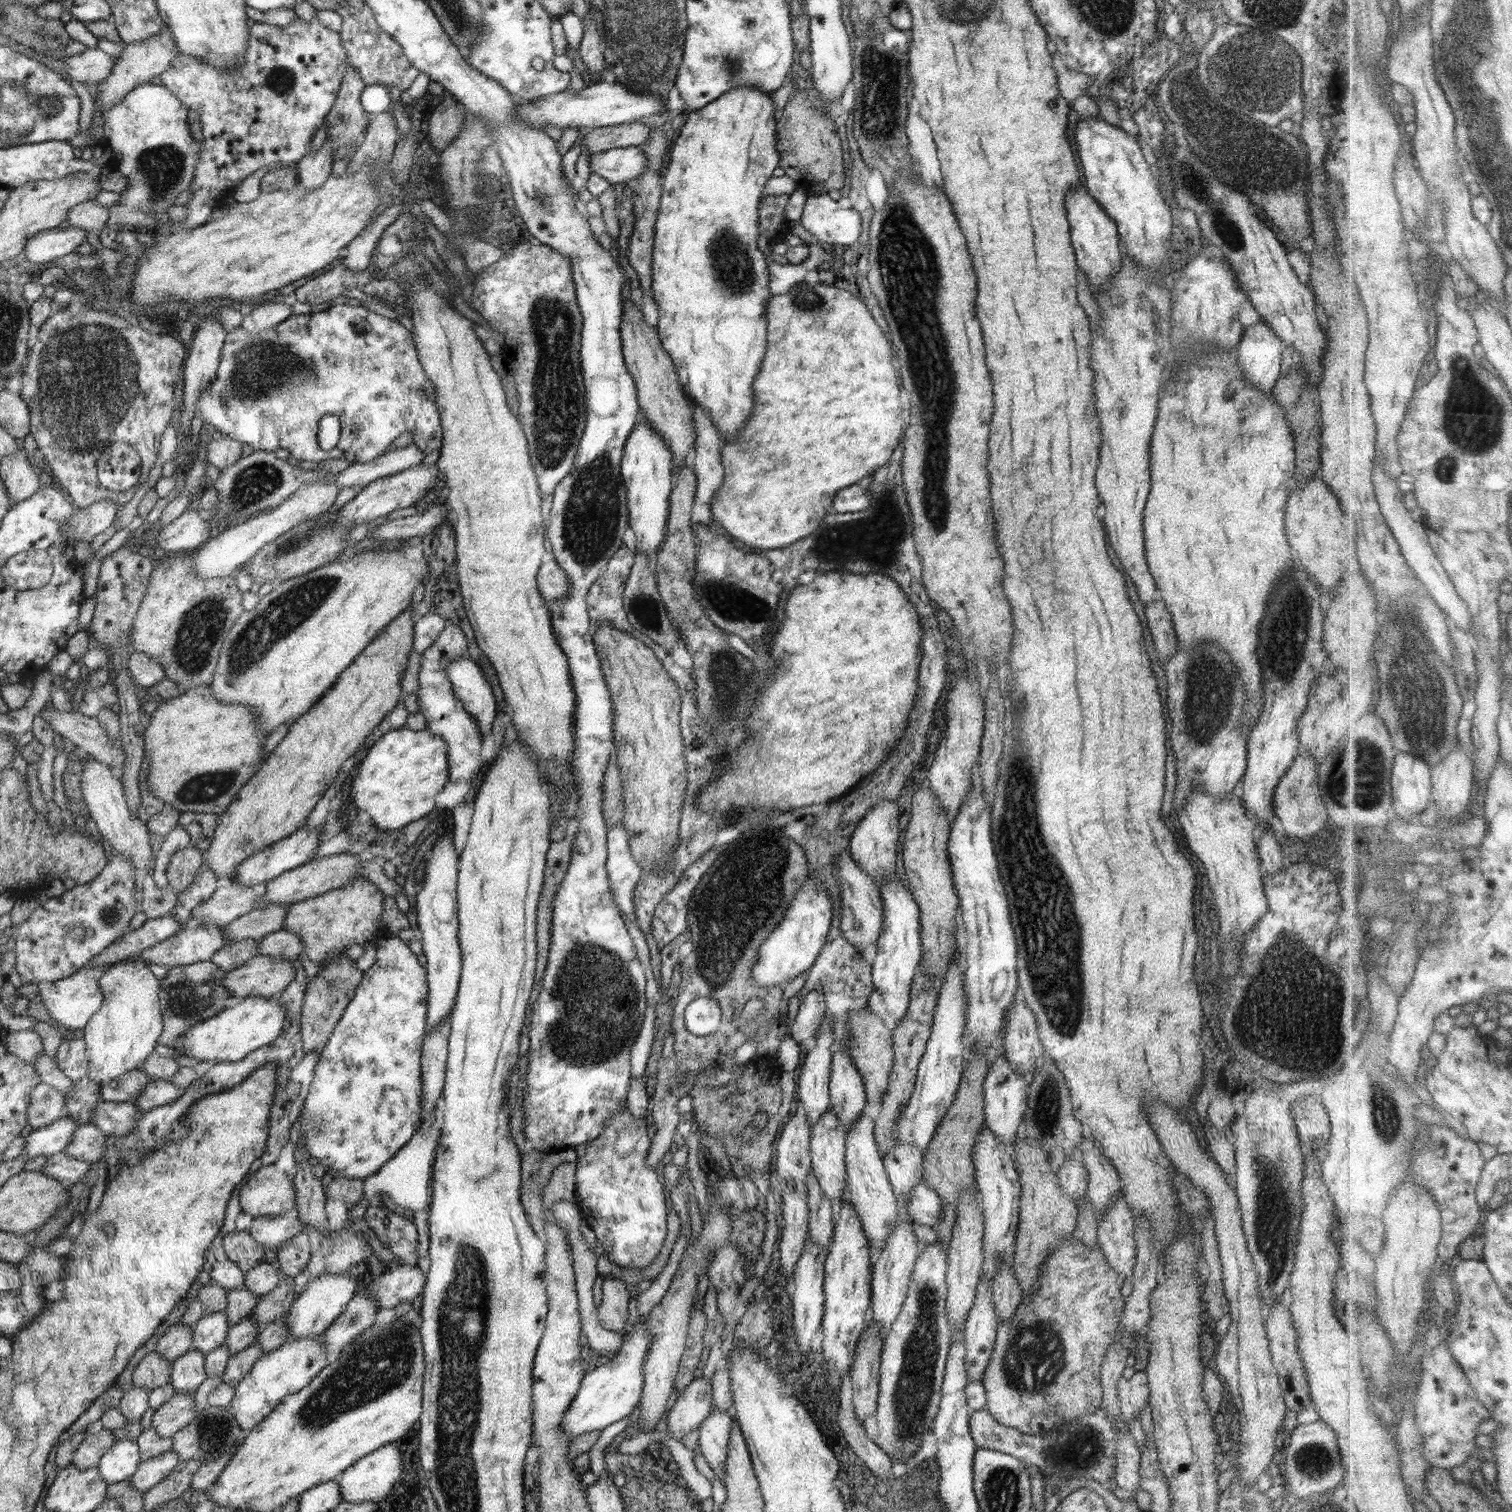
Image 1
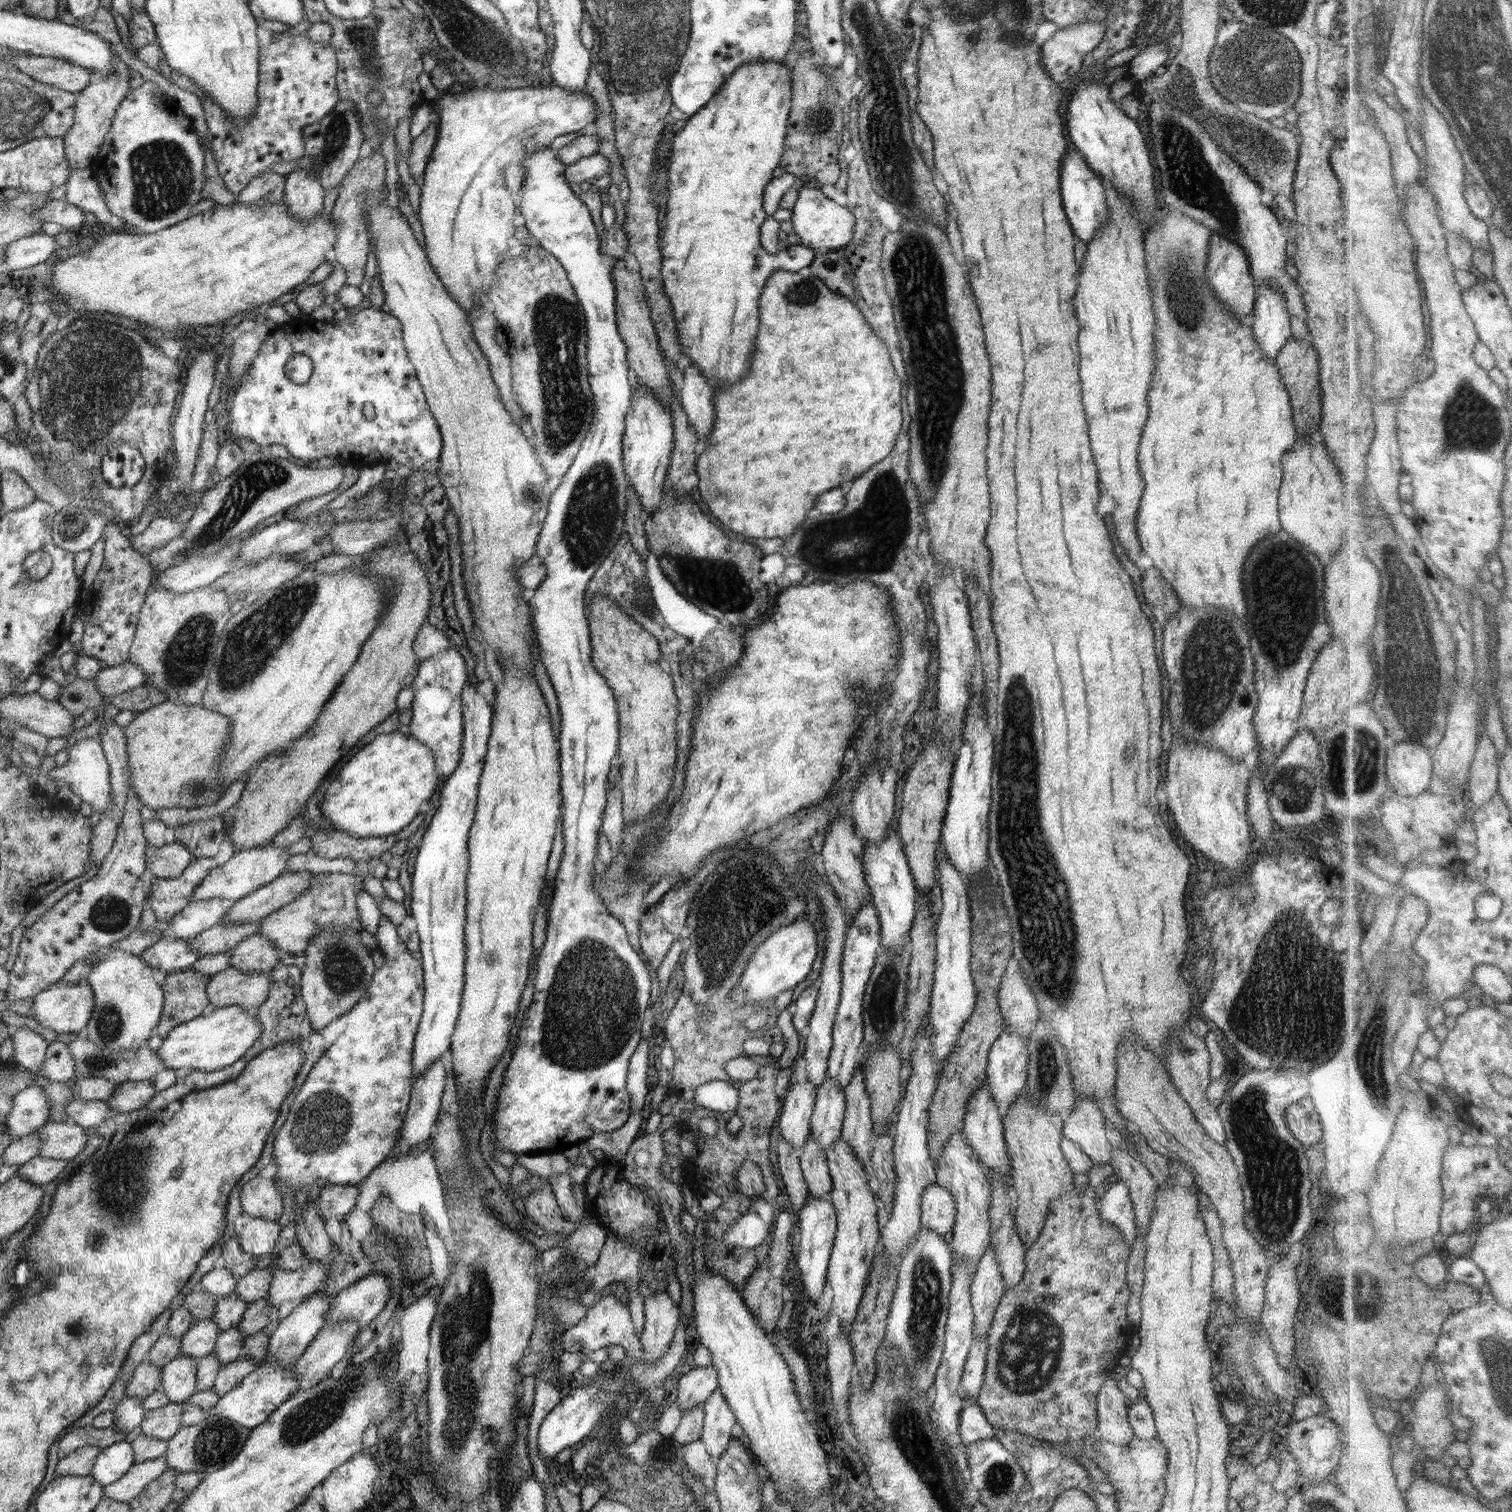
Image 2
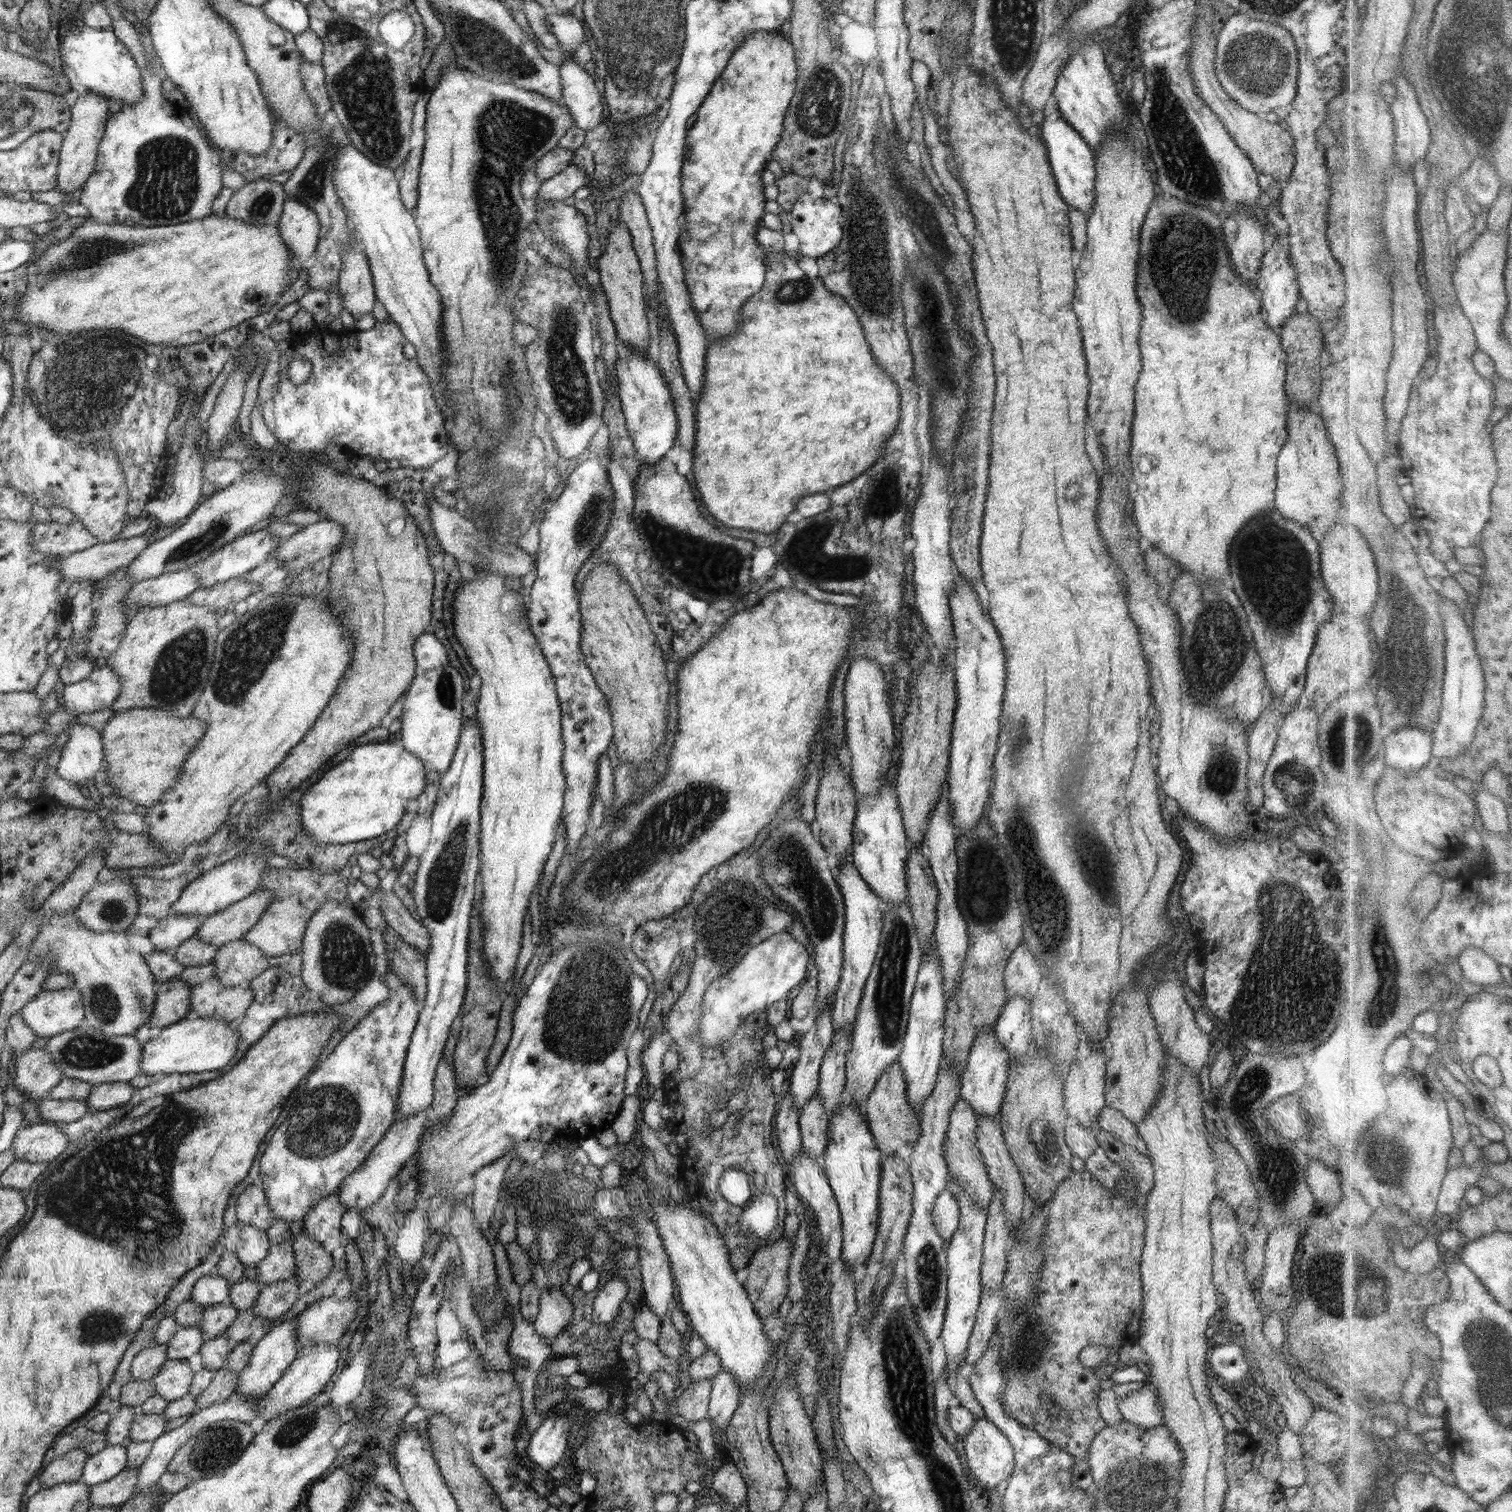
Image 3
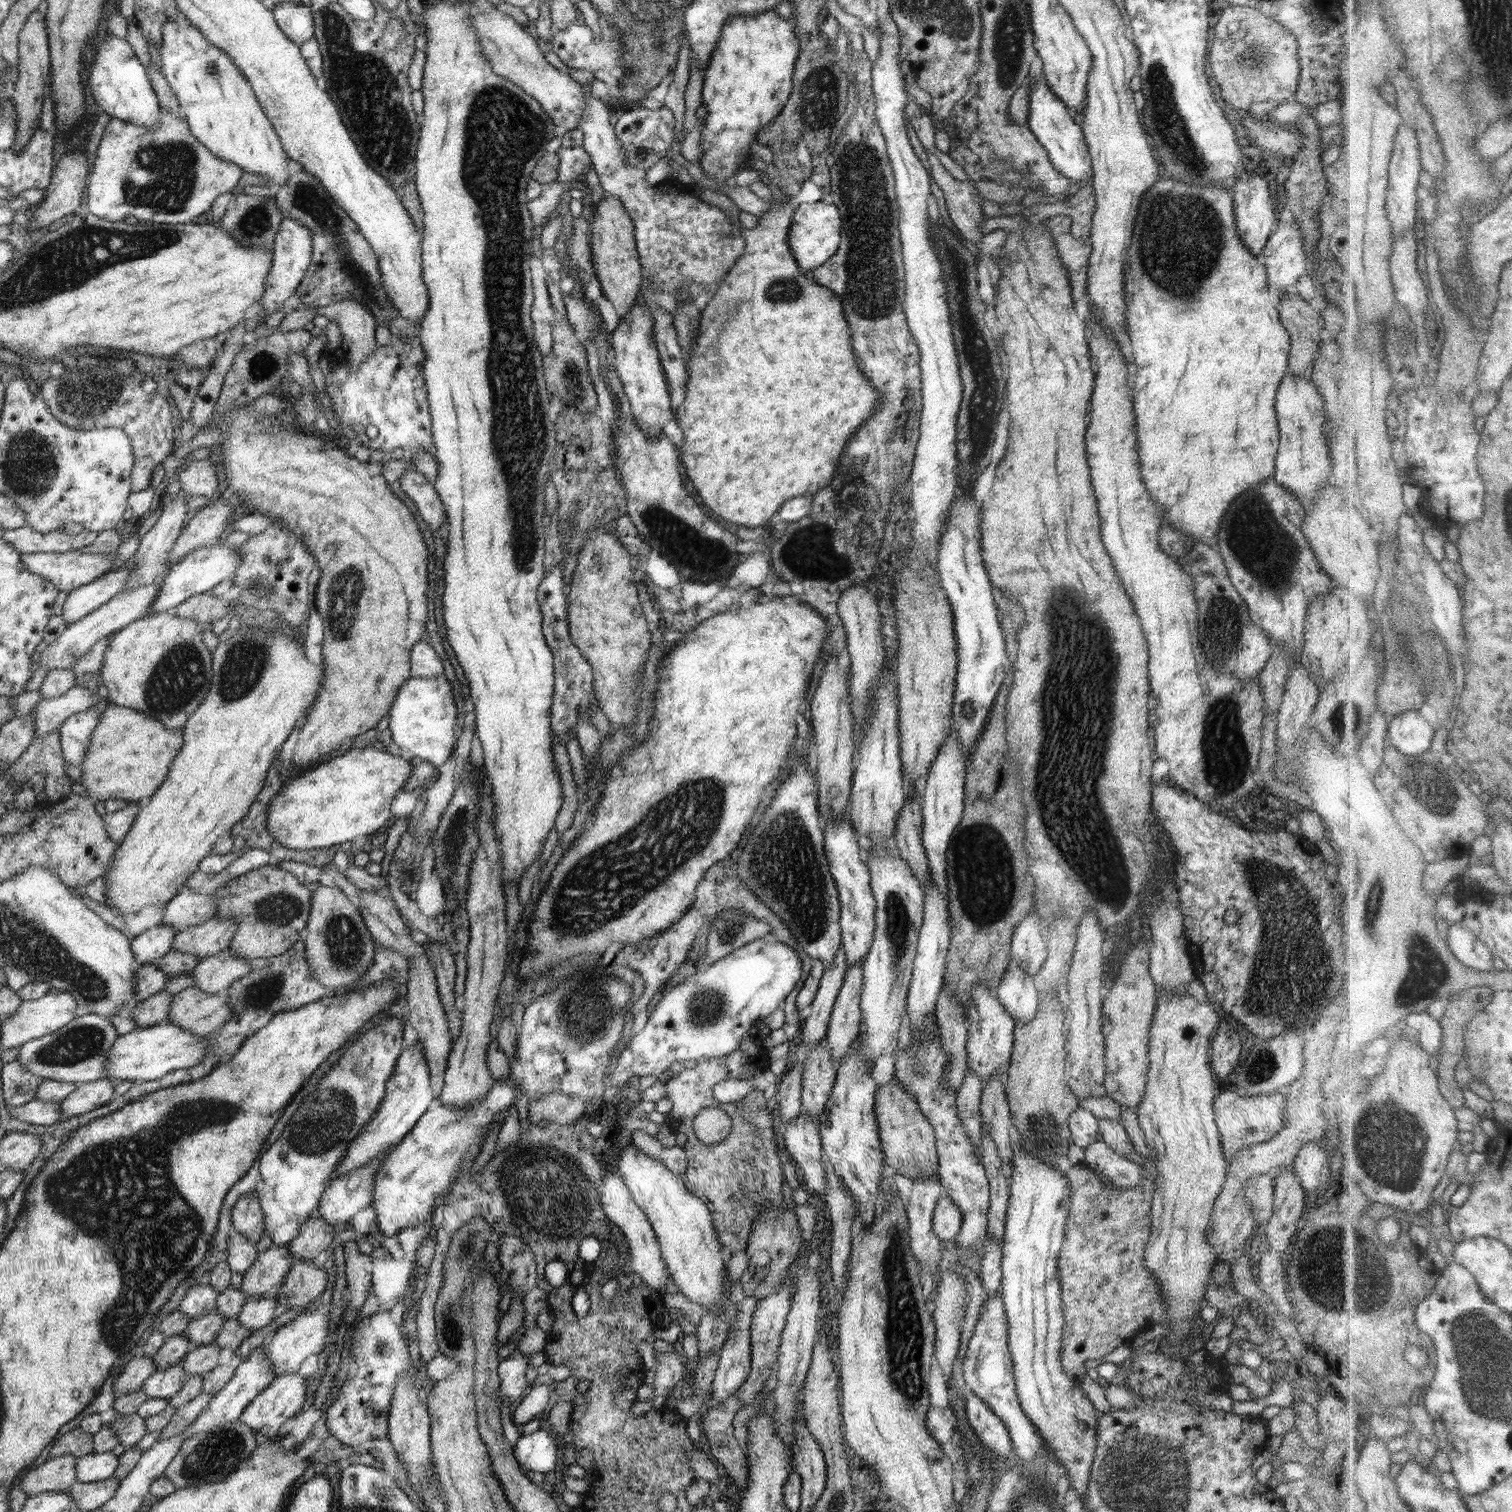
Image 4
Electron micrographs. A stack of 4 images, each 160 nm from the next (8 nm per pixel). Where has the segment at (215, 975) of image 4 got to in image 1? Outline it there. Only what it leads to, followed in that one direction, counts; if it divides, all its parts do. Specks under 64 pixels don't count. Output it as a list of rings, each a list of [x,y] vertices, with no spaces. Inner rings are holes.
[[[286,929],[268,934],[258,941],[259,956],[282,957],[282,959],[293,961],[303,952],[302,939]]]

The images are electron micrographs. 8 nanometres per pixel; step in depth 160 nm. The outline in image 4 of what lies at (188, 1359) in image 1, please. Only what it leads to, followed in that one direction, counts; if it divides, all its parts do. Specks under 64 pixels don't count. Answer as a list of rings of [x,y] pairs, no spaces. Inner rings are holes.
[[[174,1364],[166,1370],[159,1369],[153,1372],[144,1382],[143,1388],[149,1398],[170,1399],[176,1396],[186,1379],[190,1376],[185,1371],[185,1367],[179,1364]]]

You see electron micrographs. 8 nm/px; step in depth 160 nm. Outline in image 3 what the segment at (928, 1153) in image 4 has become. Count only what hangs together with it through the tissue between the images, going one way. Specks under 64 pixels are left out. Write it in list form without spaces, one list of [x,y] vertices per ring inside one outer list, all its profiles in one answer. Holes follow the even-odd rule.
[[[898,1062],[886,1067],[865,1102],[865,1119],[877,1147],[885,1156],[898,1154],[898,1146],[912,1146],[921,1135],[921,1120],[917,1118],[913,1106],[909,1103],[907,1084],[902,1076],[903,1072]]]

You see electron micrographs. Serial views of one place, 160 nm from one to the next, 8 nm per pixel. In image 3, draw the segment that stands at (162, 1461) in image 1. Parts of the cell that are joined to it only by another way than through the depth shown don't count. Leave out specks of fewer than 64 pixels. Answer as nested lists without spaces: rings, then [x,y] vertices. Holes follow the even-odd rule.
[[[140,1468],[125,1469],[117,1477],[89,1486],[89,1499],[94,1506],[121,1506],[134,1496]]]

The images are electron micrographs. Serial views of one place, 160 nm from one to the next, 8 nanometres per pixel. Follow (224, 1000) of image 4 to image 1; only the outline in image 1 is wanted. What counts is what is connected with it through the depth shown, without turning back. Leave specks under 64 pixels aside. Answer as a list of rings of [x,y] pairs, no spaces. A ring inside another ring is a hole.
[[[256,956],[240,968],[229,971],[222,985],[233,1001],[246,997],[277,997],[294,980],[294,967],[282,957]]]

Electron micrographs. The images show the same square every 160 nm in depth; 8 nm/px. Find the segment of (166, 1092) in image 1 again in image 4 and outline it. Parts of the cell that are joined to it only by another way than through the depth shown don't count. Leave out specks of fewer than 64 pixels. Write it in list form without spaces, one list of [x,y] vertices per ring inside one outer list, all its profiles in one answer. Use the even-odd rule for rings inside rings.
[[[106,1077],[78,1084],[78,1088],[60,1102],[61,1120],[96,1110],[108,1104],[114,1095],[113,1082]]]

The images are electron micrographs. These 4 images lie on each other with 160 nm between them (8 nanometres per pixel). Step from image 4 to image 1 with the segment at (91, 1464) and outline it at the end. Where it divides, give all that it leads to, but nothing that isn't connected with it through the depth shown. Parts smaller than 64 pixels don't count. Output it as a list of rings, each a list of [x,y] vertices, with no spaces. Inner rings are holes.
[[[122,1439],[102,1456],[101,1463],[97,1467],[102,1479],[109,1484],[128,1481],[141,1466],[140,1447],[132,1440]]]

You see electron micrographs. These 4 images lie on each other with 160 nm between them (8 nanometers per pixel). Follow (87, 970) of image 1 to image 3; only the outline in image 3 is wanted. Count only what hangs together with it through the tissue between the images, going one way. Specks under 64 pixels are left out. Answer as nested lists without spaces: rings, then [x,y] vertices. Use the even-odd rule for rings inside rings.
[[[75,987],[40,991],[19,1010],[34,1034],[44,1038],[75,1029],[85,1018],[82,992]]]

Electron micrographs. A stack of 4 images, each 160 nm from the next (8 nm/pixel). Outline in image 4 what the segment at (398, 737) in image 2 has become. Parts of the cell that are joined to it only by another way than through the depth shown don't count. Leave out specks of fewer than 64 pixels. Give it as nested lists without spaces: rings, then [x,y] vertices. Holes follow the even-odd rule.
[[[351,748],[344,753],[344,756],[338,756],[338,758],[330,760],[330,762],[326,762],[326,764],[320,764],[320,766],[316,765],[312,770],[306,768],[306,772],[302,772],[300,776],[291,776],[288,780],[283,782],[280,792],[270,801],[270,806],[266,813],[268,832],[275,838],[276,842],[279,842],[284,848],[289,848],[290,850],[312,851],[313,849],[330,848],[334,845],[346,847],[356,836],[364,836],[364,834],[368,836],[388,824],[388,820],[390,820],[390,802],[392,802],[392,798],[396,796],[396,790],[404,786],[406,778],[410,776],[410,770],[412,770],[412,766],[408,764],[408,760],[404,760],[404,755],[401,755],[401,757],[392,756],[386,749],[354,748],[354,750],[352,750]]]

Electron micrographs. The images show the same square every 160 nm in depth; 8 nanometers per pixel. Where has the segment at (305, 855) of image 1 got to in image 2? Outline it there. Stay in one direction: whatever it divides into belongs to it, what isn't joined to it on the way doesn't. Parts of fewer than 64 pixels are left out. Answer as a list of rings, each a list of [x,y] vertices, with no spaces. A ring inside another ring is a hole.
[[[271,843],[263,847],[235,852],[230,860],[227,860],[222,866],[212,868],[202,882],[199,882],[191,896],[191,901],[210,900],[211,898],[224,898],[230,903],[240,901],[241,898],[256,892],[262,885],[268,885],[269,882],[284,874],[287,871],[286,861],[290,854],[292,854],[291,846],[282,848],[273,846]]]

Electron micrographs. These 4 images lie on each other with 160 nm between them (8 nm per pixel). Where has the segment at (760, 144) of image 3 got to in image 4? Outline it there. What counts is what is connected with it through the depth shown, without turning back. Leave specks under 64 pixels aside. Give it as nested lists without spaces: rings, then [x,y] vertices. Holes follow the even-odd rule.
[[[775,11],[736,16],[732,20],[726,20],[726,26],[722,28],[710,56],[707,67],[703,70],[701,96],[707,115],[702,119],[702,154],[697,164],[707,173],[707,177],[697,185],[702,190],[711,189],[724,194],[719,191],[717,180],[733,176],[740,170],[740,165],[750,159],[750,144],[755,140],[756,134],[781,113],[790,99],[793,74],[799,57],[799,38],[794,26]]]

